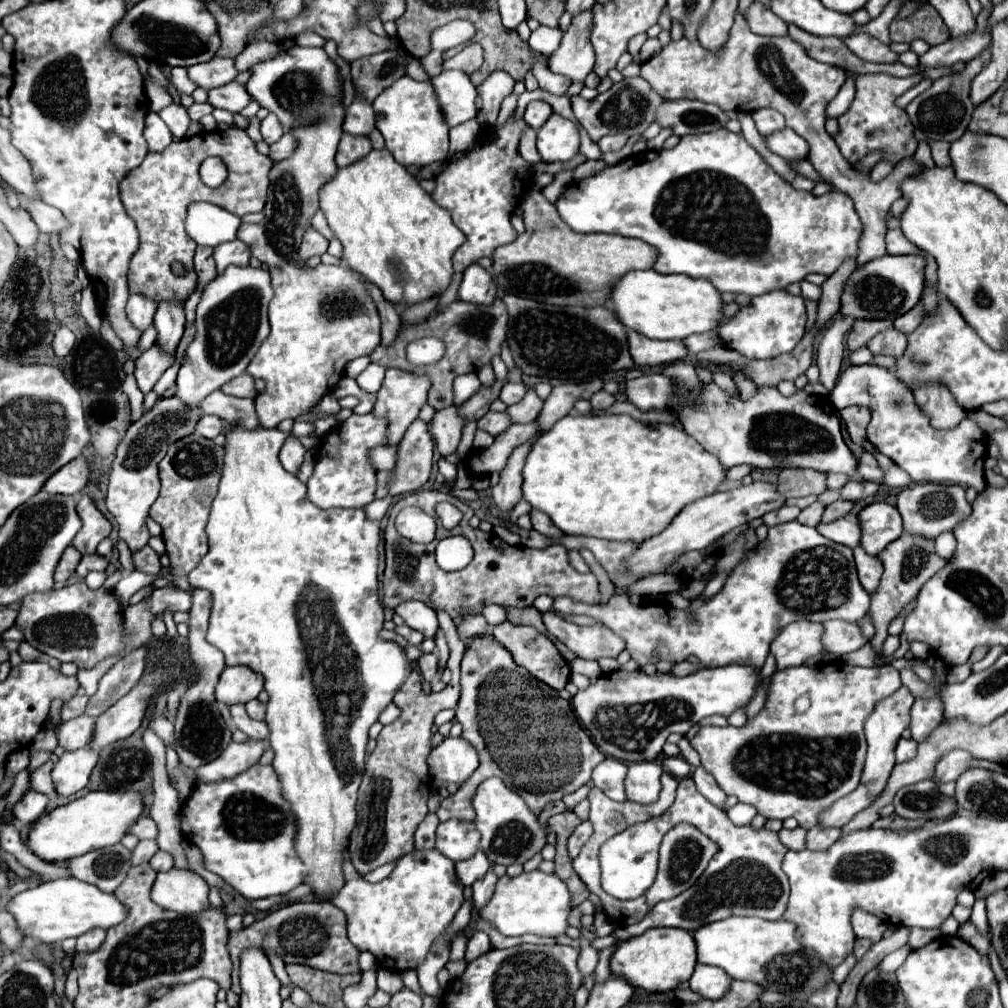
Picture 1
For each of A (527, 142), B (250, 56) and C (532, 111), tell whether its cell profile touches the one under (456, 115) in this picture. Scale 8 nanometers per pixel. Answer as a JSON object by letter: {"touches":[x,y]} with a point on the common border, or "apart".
{"A":"apart","B":"apart","C":"apart"}

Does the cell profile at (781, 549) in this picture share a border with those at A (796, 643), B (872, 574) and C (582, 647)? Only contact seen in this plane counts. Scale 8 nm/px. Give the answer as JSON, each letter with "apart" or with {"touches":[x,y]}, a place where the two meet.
{"A":{"touches":[788,625]},"B":{"touches":[857,574]},"C":{"touches":[614,633]}}

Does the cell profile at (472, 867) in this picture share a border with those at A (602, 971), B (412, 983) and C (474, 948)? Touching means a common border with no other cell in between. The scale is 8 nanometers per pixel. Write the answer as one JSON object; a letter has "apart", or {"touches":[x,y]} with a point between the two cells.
{"A":"apart","B":"apart","C":"apart"}

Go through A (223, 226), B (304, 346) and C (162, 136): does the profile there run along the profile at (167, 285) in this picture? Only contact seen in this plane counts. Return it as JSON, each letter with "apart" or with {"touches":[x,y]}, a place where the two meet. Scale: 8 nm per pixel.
{"A":{"touches":[205,201]},"B":{"touches":[268,187]},"C":{"touches":[162,149]}}

